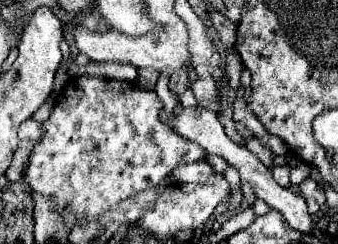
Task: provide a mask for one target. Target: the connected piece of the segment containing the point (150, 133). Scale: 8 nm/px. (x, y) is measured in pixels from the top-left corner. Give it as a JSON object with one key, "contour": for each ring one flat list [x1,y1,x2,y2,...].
{"contour":[[90,75,70,77,64,89,58,93,56,103,52,107,52,115,42,125,44,133,34,145,34,151,28,159,26,177,32,191,46,197,50,207,58,213,68,211,78,219,98,219,106,211,118,207,122,201,132,199,136,193,146,191,170,177,170,173,180,163,204,159,206,153,198,143,186,141,160,121,160,109,162,101,158,99,158,95,150,89,136,87,136,83,100,79]]}

